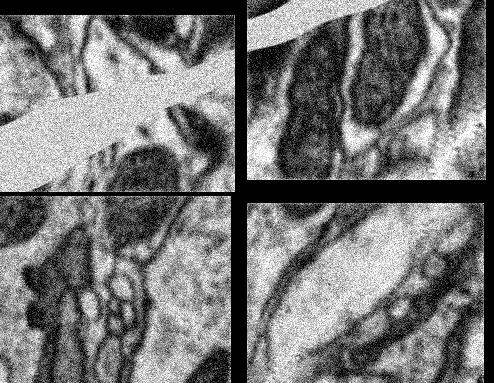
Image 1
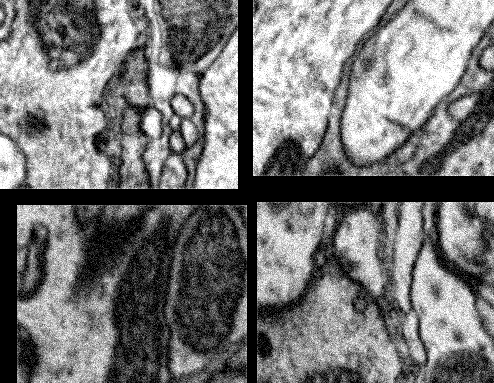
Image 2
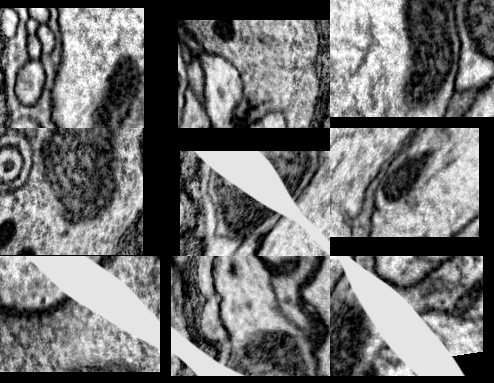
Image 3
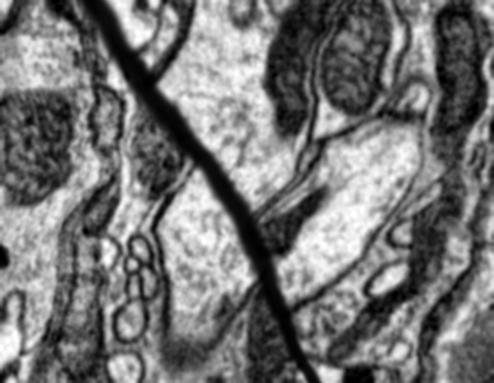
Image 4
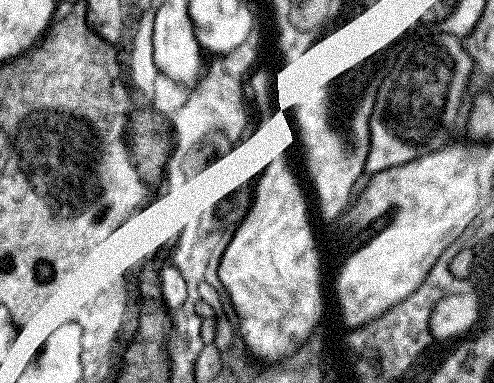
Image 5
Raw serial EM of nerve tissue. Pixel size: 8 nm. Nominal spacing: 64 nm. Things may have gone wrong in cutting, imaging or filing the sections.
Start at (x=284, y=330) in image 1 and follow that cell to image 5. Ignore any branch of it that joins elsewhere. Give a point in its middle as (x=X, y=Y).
(x=407, y=214)

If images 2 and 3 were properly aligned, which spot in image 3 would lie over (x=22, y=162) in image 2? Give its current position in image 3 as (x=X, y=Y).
(x=234, y=80)

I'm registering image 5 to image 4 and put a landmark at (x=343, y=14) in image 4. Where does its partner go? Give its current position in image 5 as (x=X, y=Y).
(x=407, y=51)

